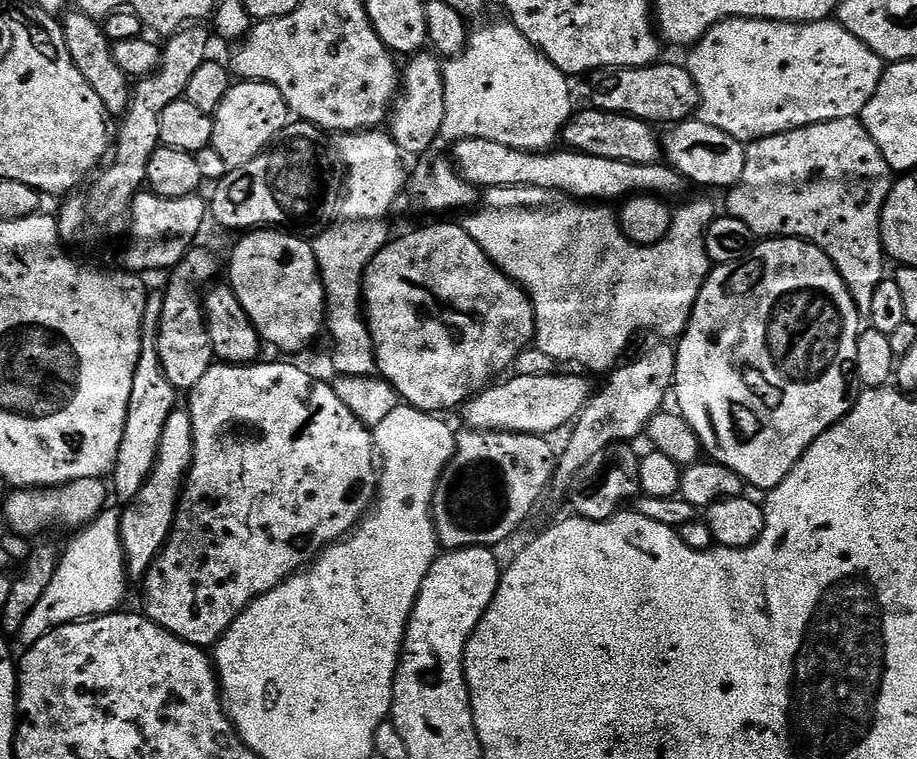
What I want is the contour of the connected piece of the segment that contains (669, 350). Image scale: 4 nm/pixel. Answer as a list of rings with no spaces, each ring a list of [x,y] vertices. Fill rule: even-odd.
[[[660,342],[649,352],[641,354],[629,364],[621,363],[607,377],[608,380],[588,401],[571,425],[573,433],[566,454],[556,460],[555,483],[567,486],[586,466],[586,462],[597,461],[612,444],[635,441],[635,436],[645,435],[650,418],[665,407],[664,399],[669,399],[670,389],[676,379],[676,348],[671,343]]]

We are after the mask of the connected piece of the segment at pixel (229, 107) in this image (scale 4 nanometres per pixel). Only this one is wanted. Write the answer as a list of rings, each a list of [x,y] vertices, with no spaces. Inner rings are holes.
[[[261,80],[236,82],[226,98],[222,98],[214,114],[214,134],[210,146],[222,154],[222,162],[226,162],[229,168],[237,168],[265,151],[279,137],[289,120],[288,103],[274,86]]]

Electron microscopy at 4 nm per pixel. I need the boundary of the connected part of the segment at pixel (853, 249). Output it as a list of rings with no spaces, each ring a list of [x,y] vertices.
[[[842,118],[795,128],[751,141],[744,153],[746,166],[742,166],[742,178],[738,178],[738,182],[727,193],[727,215],[738,218],[738,222],[746,222],[753,237],[809,240],[821,248],[847,279],[857,310],[866,316],[874,300],[874,290],[885,275],[886,253],[884,243],[880,241],[880,211],[892,193],[894,173],[874,138],[867,133],[862,120]]]

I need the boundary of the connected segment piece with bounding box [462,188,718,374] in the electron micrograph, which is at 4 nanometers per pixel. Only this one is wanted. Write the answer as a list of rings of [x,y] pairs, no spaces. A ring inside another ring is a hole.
[[[490,188],[487,189],[483,193],[482,196],[482,204],[485,204],[485,208],[481,210],[481,212],[473,211],[471,214],[473,216],[468,216],[465,220],[462,220],[462,227],[466,230],[466,234],[470,234],[470,238],[474,238],[474,242],[478,242],[478,246],[482,246],[482,250],[486,253],[491,260],[493,260],[496,264],[496,267],[503,270],[506,275],[508,275],[511,280],[515,280],[517,284],[520,285],[521,288],[527,292],[528,297],[532,299],[532,309],[534,310],[534,314],[536,315],[536,335],[534,337],[534,344],[535,347],[540,348],[544,354],[551,357],[551,359],[557,364],[577,364],[577,369],[580,370],[587,370],[589,373],[592,372],[604,372],[603,374],[608,374],[613,371],[617,367],[618,361],[621,359],[619,358],[620,355],[624,352],[624,347],[627,346],[628,343],[632,340],[632,335],[635,332],[640,332],[643,328],[660,328],[660,332],[662,335],[661,337],[664,338],[672,338],[668,336],[673,336],[673,338],[679,338],[684,335],[685,328],[688,327],[688,319],[692,316],[692,311],[694,310],[694,306],[696,305],[696,299],[698,298],[698,294],[702,290],[702,286],[704,285],[704,280],[708,277],[708,273],[710,271],[710,261],[708,255],[706,254],[706,250],[704,249],[704,232],[710,226],[710,222],[715,220],[718,215],[718,209],[715,208],[714,205],[711,204],[708,200],[692,200],[689,204],[684,204],[679,209],[678,207],[673,211],[672,214],[672,225],[670,226],[670,230],[664,237],[657,242],[657,244],[634,244],[631,240],[628,239],[627,236],[624,235],[624,232],[621,231],[617,217],[615,215],[612,216],[610,213],[607,212],[607,207],[604,206],[589,206],[587,203],[584,202],[577,202],[575,199],[569,198],[559,192],[547,192],[542,188]]]

